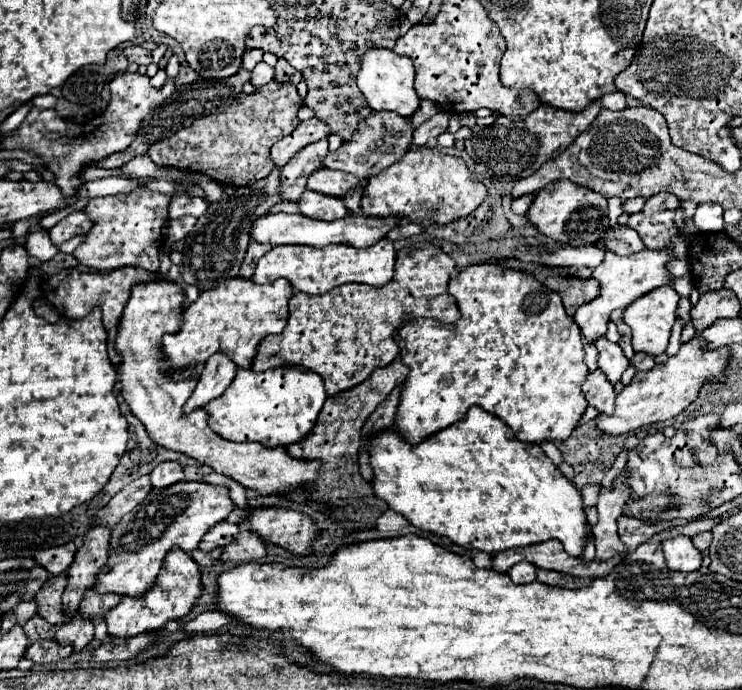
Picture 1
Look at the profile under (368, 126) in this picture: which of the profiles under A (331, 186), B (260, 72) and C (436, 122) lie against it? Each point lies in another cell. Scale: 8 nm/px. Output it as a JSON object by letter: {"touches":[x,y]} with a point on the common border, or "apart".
{"A":{"touches":[342,171]},"B":"apart","C":{"touches":[412,138]}}

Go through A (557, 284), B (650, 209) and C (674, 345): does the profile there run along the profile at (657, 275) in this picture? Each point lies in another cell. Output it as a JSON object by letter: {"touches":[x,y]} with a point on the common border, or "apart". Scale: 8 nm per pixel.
{"A":{"touches":[590,299]},"B":{"touches":[658,247]},"C":"apart"}

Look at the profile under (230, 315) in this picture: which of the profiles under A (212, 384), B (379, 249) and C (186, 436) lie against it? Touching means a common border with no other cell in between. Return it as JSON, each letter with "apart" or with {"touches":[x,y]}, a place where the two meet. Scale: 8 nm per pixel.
{"A":{"touches":[227,357]},"B":{"touches":[274,280]},"C":{"touches":[162,342]}}

